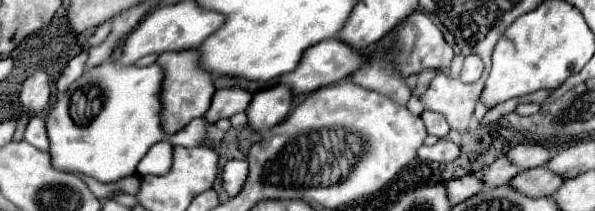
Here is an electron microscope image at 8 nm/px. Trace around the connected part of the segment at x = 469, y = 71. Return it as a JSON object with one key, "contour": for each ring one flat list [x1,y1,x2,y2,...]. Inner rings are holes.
{"contour":[[473,54,473,56,467,56,459,80,461,80,461,82,477,82,479,76,481,76,481,72,483,72,483,62,481,62,481,58,475,56,475,54]]}

